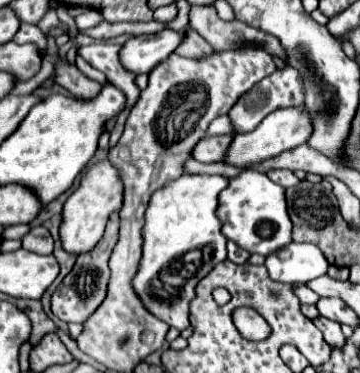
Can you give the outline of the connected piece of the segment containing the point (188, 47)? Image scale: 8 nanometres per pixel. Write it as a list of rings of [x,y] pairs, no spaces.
[[[187,27],[185,29],[185,41],[183,41],[181,49],[177,49],[177,53],[181,57],[201,59],[201,57],[209,57],[213,53],[213,47],[203,37],[197,37],[197,33],[191,31],[191,27]]]

